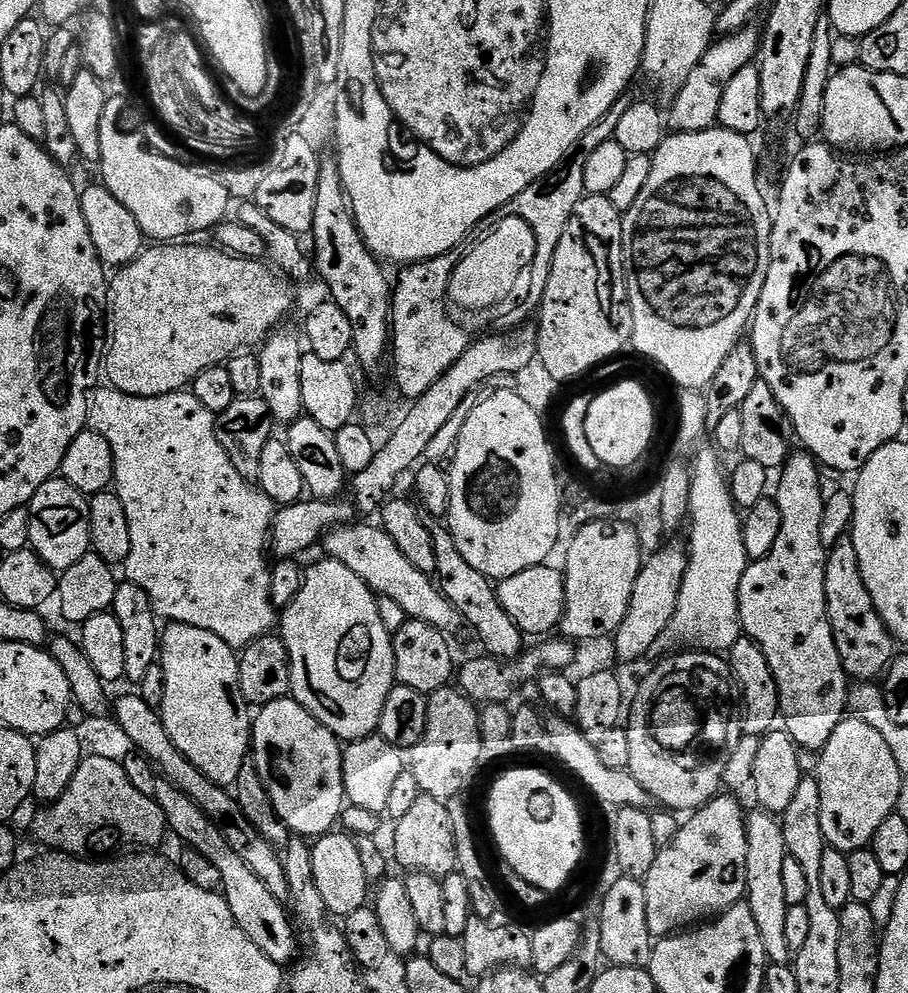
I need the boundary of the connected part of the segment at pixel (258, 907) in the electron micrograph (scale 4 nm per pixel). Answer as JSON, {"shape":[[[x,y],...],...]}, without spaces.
{"shape":[[[160,778],[156,782],[154,799],[166,818],[168,832],[176,835],[181,840],[181,845],[202,854],[202,858],[210,858],[210,863],[217,868],[218,874],[222,874],[222,895],[238,926],[246,930],[246,938],[250,938],[250,942],[254,942],[254,946],[258,946],[258,950],[262,950],[262,954],[266,954],[270,962],[281,966],[291,965],[298,956],[298,932],[290,919],[289,909],[278,898],[274,898],[270,889],[256,877],[254,870],[250,870],[250,866],[246,866],[246,862],[242,862],[242,858],[234,854],[234,846],[230,846],[230,842],[222,838],[222,830],[218,830],[218,826],[214,826],[210,818],[206,818],[204,811],[193,800],[186,798],[186,794],[182,794],[182,790],[175,788],[169,780]]]}

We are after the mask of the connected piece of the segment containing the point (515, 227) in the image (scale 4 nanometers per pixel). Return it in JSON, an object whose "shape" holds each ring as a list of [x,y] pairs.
{"shape":[[[515,216],[496,220],[493,232],[471,246],[454,270],[448,299],[455,307],[457,304],[468,312],[484,312],[515,293],[516,283],[534,262],[536,239],[532,224]]]}

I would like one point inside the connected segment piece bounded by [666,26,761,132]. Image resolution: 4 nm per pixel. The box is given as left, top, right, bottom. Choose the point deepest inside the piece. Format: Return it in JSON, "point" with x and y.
{"point":[695,108]}

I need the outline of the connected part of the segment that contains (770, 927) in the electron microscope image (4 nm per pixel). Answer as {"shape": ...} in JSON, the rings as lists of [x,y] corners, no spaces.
{"shape":[[[749,811],[744,822],[746,838],[748,839],[748,845],[746,846],[746,882],[748,883],[746,902],[750,906],[750,911],[754,913],[754,923],[758,926],[758,934],[762,934],[762,946],[764,947],[764,953],[768,955],[769,961],[774,964],[788,964],[793,953],[786,942],[786,914],[789,906],[786,902],[786,893],[782,882],[782,862],[789,855],[782,834],[781,821],[771,812],[755,811]]]}

